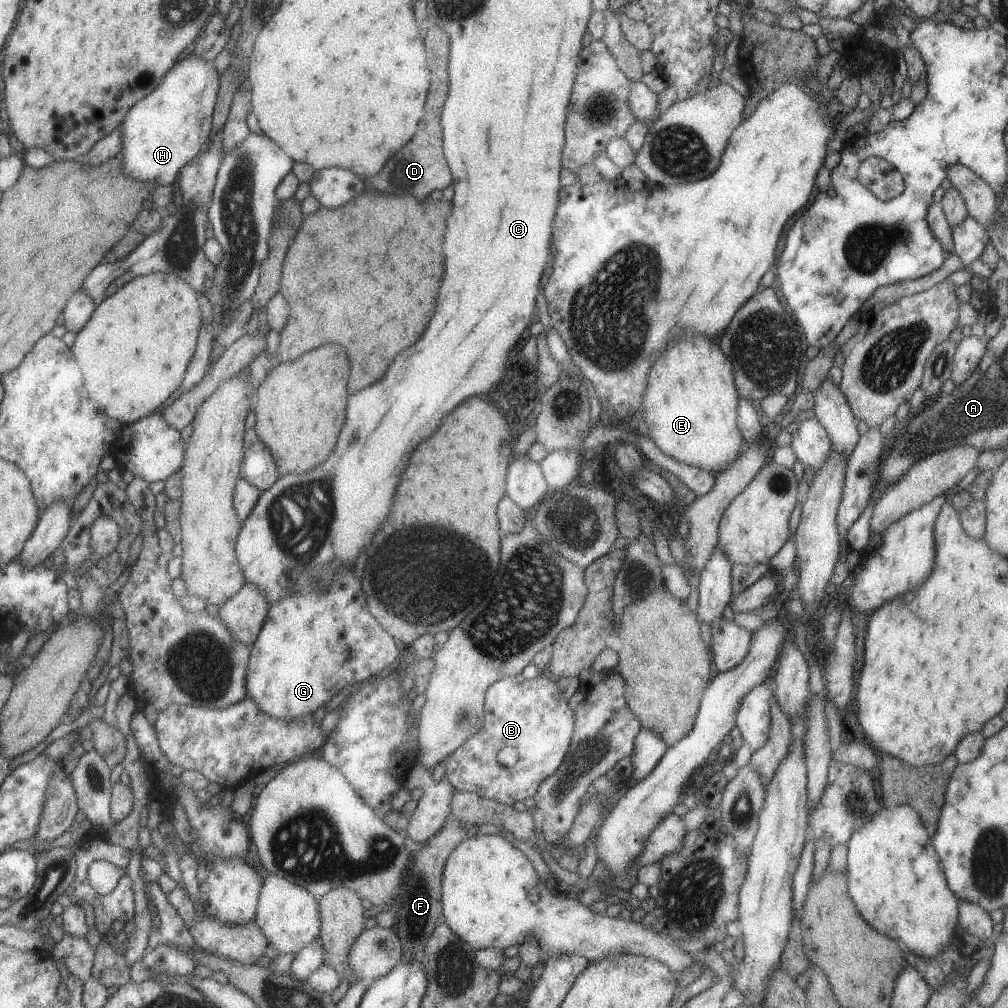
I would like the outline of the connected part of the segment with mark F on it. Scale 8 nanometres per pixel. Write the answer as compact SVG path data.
M449 818L443 828L429 839L429 843L411 854L402 884L398 888L398 904L393 910L394 929L400 940L403 961L419 962L424 948L437 924L444 922L441 904L441 874L449 853L468 837L468 831L457 819Z

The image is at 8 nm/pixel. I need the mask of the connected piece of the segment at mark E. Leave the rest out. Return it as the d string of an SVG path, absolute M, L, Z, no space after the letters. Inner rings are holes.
M684 335L666 346L650 368L641 414L648 425L648 436L663 454L715 476L729 468L745 446L736 423L739 399L731 363L716 342L701 335Z

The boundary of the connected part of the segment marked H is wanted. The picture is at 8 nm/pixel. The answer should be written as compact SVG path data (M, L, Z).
M192 52L173 64L157 88L126 110L119 124L122 171L131 179L154 186L174 184L182 166L209 141L218 88L218 74L211 61L200 59Z

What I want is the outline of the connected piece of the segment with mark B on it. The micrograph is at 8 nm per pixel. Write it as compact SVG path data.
M522 674L513 675L511 677L503 677L502 679L496 680L493 684L489 685L484 696L484 717L483 724L479 729L479 732L470 736L463 744L460 744L451 754L446 756L446 769L444 770L444 776L451 787L455 791L469 791L477 794L484 799L494 800L505 806L512 806L517 800L524 801L527 797L535 795L539 783L546 779L550 774L556 771L559 763L563 760L569 743L574 731L574 714L571 708L569 708L568 700L566 700L559 688L557 687L555 680L548 674L538 674L536 677L526 679Z

